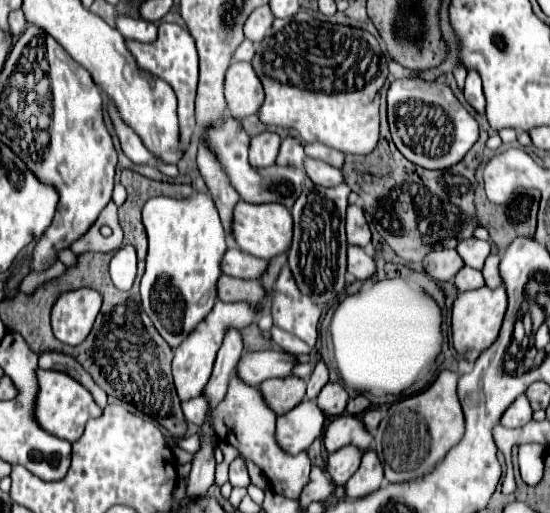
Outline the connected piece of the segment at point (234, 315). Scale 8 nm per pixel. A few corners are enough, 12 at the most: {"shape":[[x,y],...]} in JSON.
{"shape":[[222,303],[174,351],[180,401],[198,397],[212,375],[228,327],[258,313],[248,303]]}

